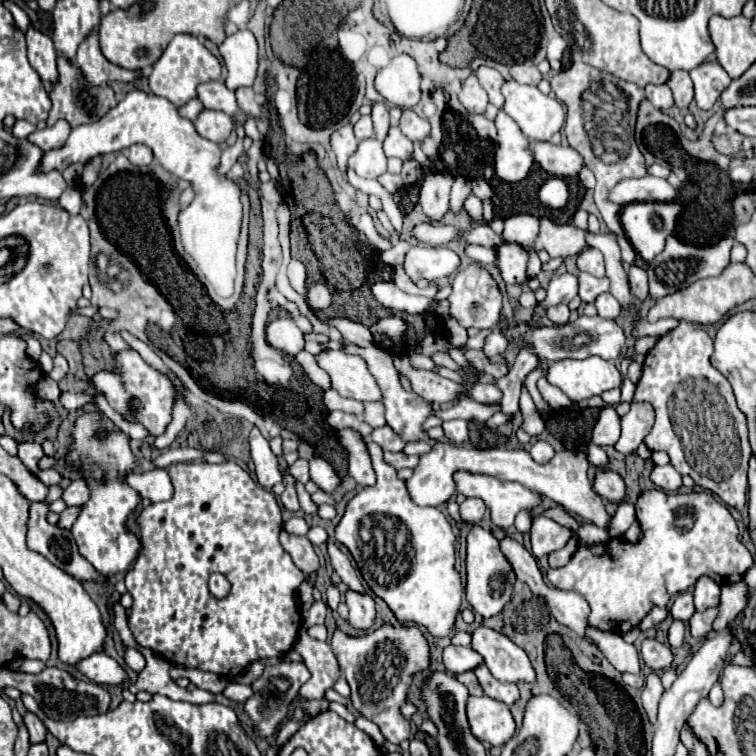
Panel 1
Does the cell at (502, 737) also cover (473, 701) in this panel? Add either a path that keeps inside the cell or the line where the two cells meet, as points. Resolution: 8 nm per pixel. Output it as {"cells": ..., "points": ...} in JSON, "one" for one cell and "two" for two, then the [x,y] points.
{"cells":"one","points":[[488,721]]}

